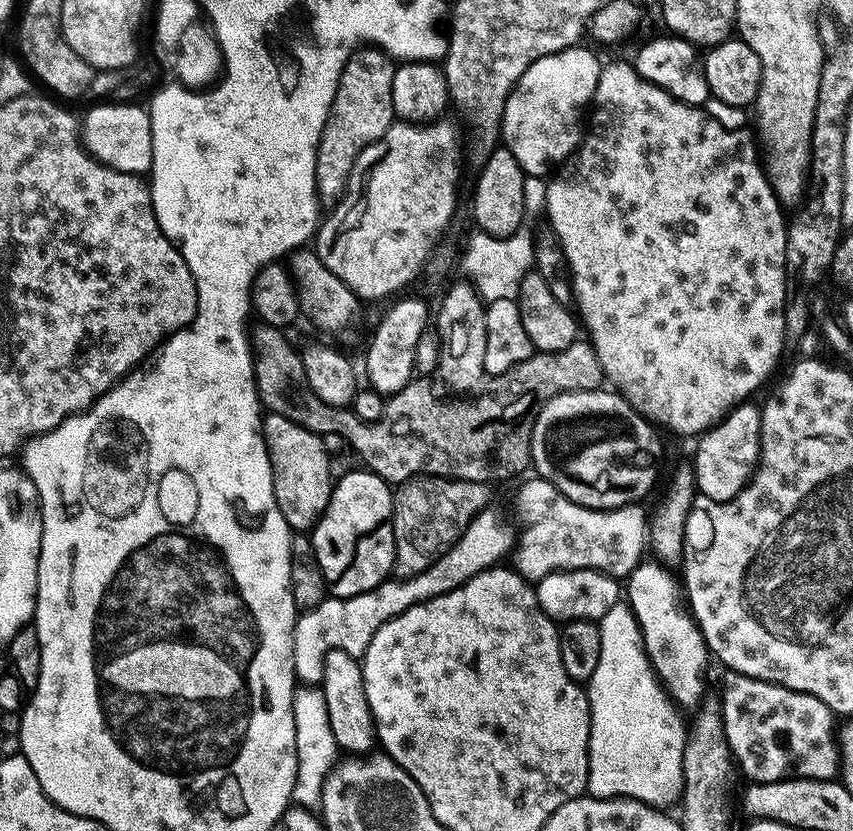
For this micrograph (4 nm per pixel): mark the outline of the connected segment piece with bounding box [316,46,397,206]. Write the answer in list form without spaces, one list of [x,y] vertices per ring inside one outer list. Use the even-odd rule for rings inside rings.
[[[375,46],[356,49],[346,62],[316,151],[316,194],[321,205],[339,204],[354,170],[354,162],[358,162],[358,154],[362,154],[366,146],[378,142],[394,123],[392,83],[396,70],[392,57]]]

